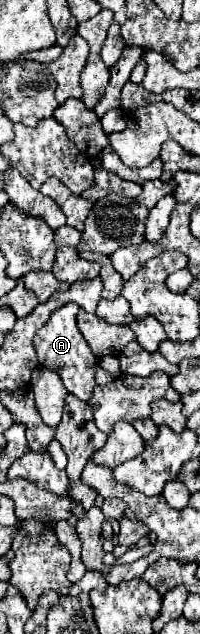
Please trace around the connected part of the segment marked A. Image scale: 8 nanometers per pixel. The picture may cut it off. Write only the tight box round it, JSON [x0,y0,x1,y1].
[33,304,97,400]

